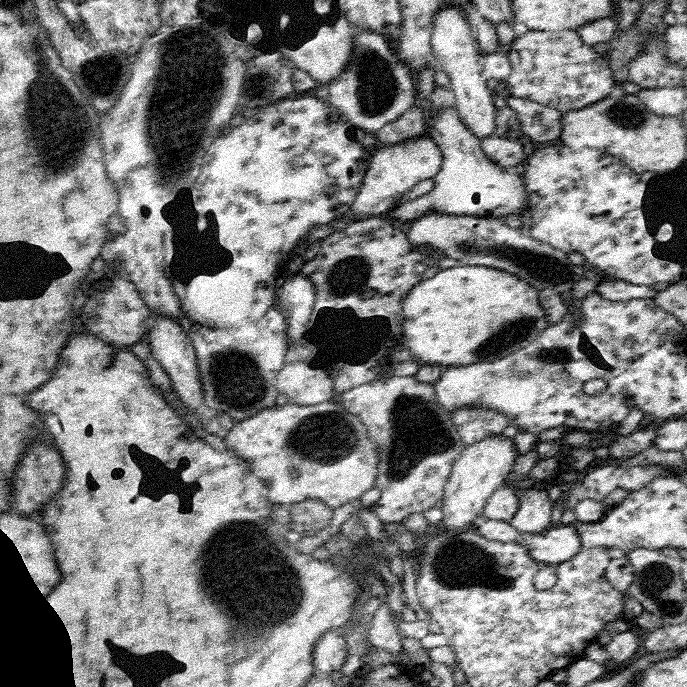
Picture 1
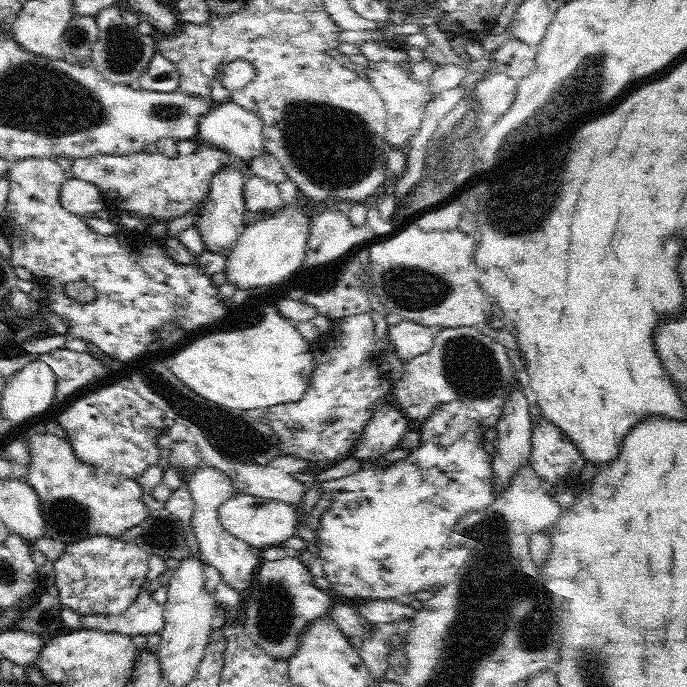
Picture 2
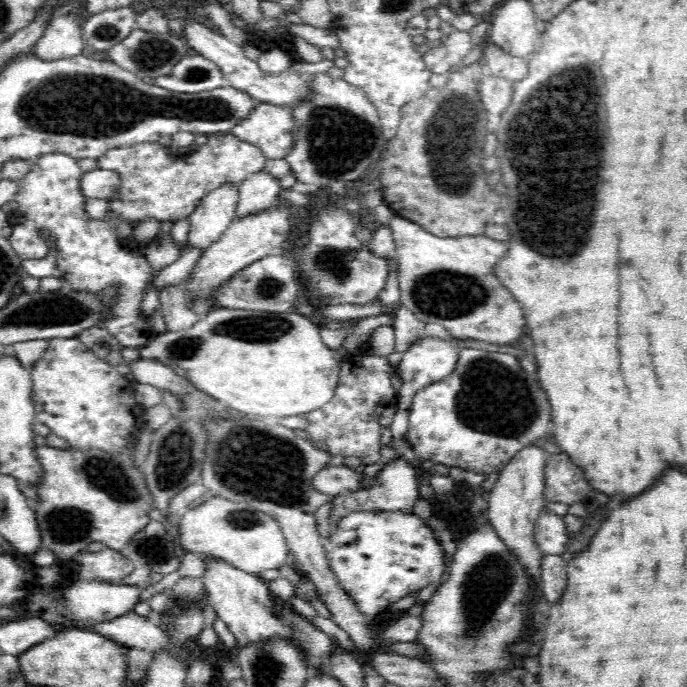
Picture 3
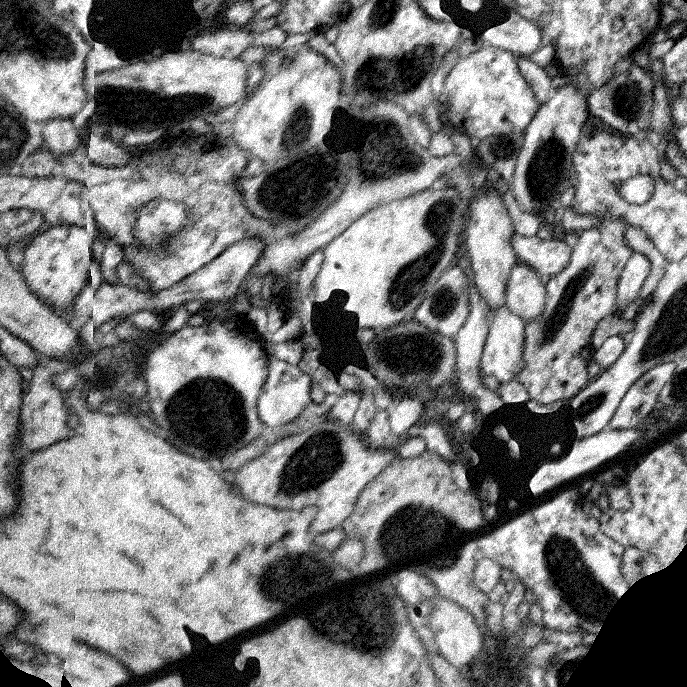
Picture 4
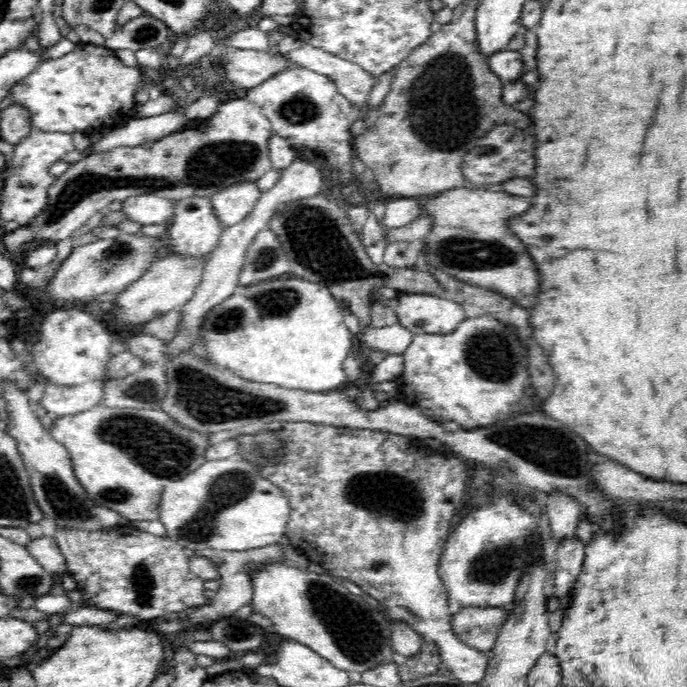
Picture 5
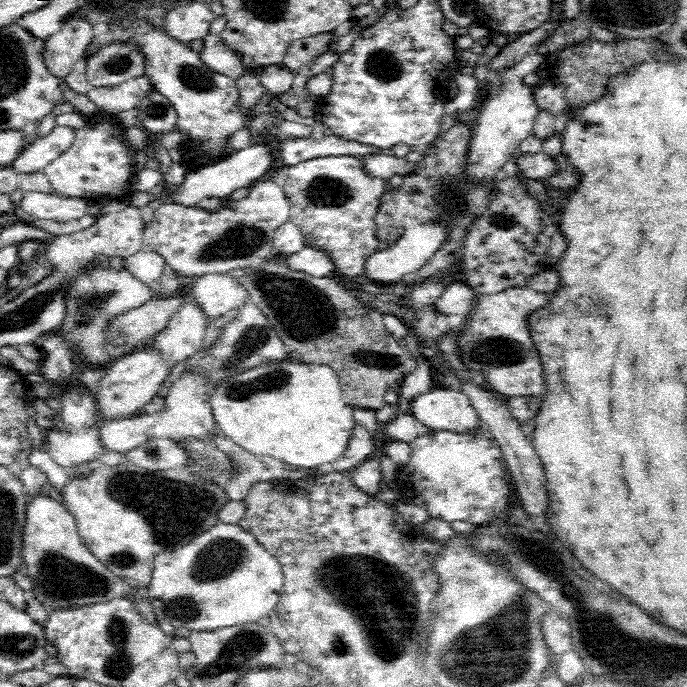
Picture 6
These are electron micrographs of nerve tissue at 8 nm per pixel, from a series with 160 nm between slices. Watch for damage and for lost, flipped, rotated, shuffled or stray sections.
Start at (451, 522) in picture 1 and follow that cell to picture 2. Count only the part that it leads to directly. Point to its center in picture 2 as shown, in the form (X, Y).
(269, 251)

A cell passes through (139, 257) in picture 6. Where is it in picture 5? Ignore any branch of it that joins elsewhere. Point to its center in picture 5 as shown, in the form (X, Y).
(148, 209)

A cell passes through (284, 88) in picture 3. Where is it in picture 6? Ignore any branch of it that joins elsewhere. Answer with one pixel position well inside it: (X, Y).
(384, 165)

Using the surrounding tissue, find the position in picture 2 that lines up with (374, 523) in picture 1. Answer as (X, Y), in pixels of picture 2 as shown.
(396, 214)

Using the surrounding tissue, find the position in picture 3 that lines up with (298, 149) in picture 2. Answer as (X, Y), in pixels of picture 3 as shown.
(306, 139)

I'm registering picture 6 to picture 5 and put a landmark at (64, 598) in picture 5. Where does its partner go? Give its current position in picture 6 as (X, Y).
(46, 659)

